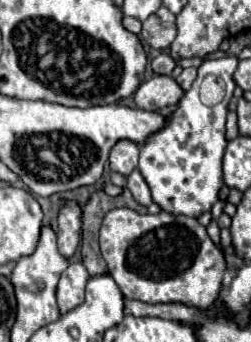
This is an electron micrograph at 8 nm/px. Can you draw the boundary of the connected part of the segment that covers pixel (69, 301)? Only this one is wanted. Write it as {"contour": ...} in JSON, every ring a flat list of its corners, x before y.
{"contour":[[69,264,69,268,61,274,57,286,57,304,61,314,67,314,69,310,83,304,87,280,89,280,89,272,85,270,83,264]]}

